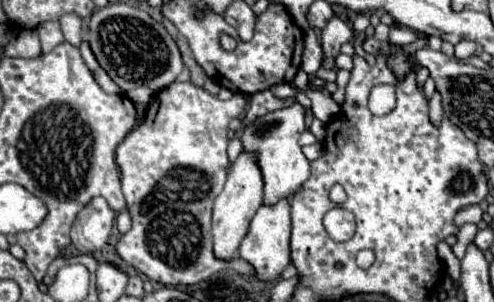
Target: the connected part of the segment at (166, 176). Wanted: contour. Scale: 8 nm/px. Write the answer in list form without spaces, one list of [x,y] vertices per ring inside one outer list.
[[[175,81],[167,89],[159,91],[157,97],[153,97],[145,121],[135,127],[117,147],[117,165],[121,169],[123,195],[127,201],[127,209],[133,217],[133,227],[119,239],[117,253],[135,269],[145,273],[151,281],[159,281],[163,285],[195,285],[223,269],[233,269],[245,277],[255,275],[253,265],[241,257],[227,261],[217,259],[213,255],[211,237],[211,207],[225,185],[229,167],[227,125],[243,111],[239,97],[243,95],[235,95],[235,99],[231,101],[221,101],[217,95],[211,95],[209,91],[193,85],[191,81]]]

